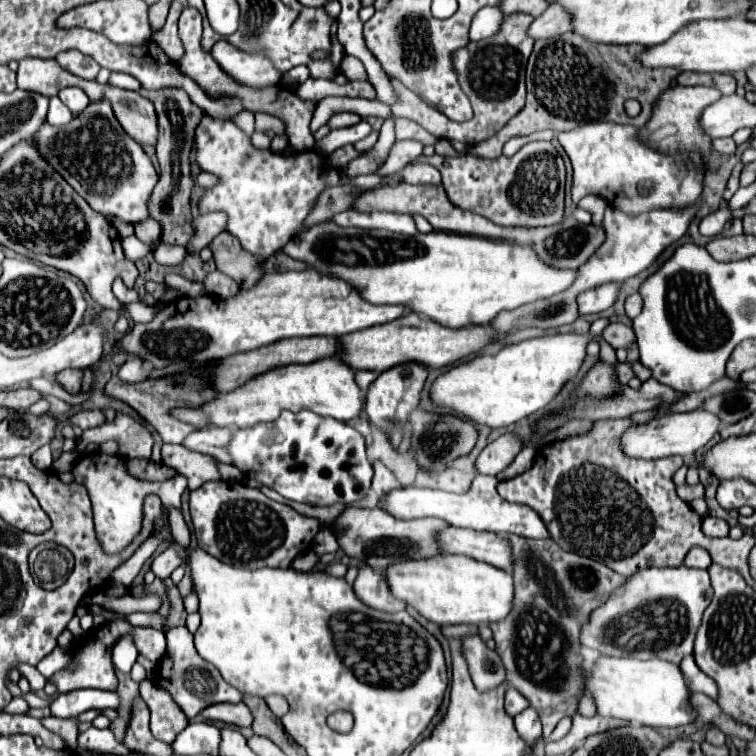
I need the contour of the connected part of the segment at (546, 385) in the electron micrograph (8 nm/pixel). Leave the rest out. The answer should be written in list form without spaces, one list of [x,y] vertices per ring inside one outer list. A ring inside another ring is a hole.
[[[598,318],[586,334],[552,334],[504,346],[498,354],[482,354],[470,362],[450,368],[430,390],[436,404],[490,428],[510,426],[544,410],[562,388],[574,380],[584,364],[586,346],[602,334],[608,320]]]

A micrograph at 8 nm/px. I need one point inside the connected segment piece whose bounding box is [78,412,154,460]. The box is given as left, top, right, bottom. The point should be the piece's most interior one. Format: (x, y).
(134, 440)

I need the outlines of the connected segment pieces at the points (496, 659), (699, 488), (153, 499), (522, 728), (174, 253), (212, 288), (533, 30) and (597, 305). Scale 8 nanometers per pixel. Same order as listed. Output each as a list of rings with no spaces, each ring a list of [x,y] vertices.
[[[466,636],[462,642],[462,652],[468,660],[474,686],[480,692],[490,692],[506,682],[504,662],[500,662],[500,656],[490,650],[480,636]]]
[[[686,482],[684,484],[680,484],[678,488],[678,496],[684,500],[684,502],[692,502],[694,498],[698,498],[698,496],[704,496],[704,486],[698,482],[696,486],[688,486]]]
[[[148,496],[144,500],[144,526],[140,530],[140,538],[148,540],[150,534],[154,532],[154,522],[160,518],[162,514],[162,502],[158,496]]]
[[[528,706],[524,712],[516,714],[516,716],[514,716],[514,724],[516,724],[518,734],[520,734],[528,744],[534,744],[534,742],[542,736],[542,724],[540,724],[538,712],[536,712],[532,706]]]
[[[160,244],[154,250],[154,258],[156,262],[164,264],[164,266],[178,266],[182,264],[182,260],[186,258],[186,248],[184,246],[170,246],[170,244]]]
[[[218,270],[212,272],[212,274],[208,274],[204,286],[216,298],[232,298],[232,296],[236,296],[240,292],[238,284],[232,278],[228,278],[222,272],[218,272]]]
[[[550,4],[550,8],[542,16],[538,16],[528,30],[528,34],[536,40],[560,36],[564,32],[572,32],[572,16],[568,16],[568,12],[560,4]]]
[[[608,282],[608,284],[600,284],[592,290],[580,292],[580,296],[578,296],[580,314],[600,314],[600,312],[608,310],[618,300],[622,286],[624,286],[624,282]]]

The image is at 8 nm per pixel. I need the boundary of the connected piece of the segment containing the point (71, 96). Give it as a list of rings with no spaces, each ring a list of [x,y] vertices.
[[[62,88],[58,98],[72,110],[72,114],[80,114],[90,104],[86,92],[80,88]]]

